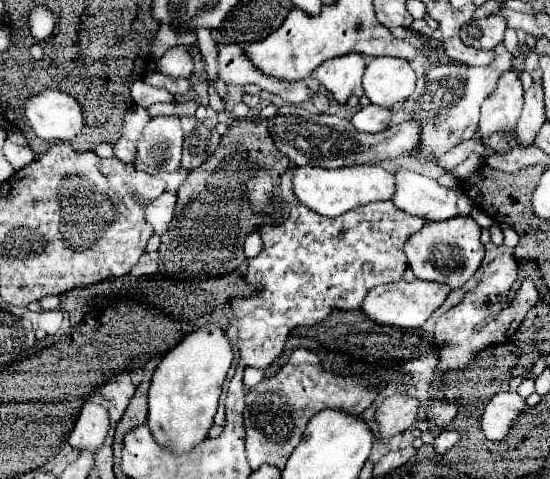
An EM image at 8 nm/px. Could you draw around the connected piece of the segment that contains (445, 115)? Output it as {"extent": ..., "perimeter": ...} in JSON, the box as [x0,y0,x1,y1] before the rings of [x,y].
{"extent":[415,44,511,162],"perimeter":[[[499,44],[495,48],[495,60],[487,66],[467,66],[467,64],[443,64],[429,70],[415,90],[415,120],[421,122],[421,140],[425,142],[425,154],[419,154],[423,162],[429,162],[463,140],[471,140],[477,132],[479,108],[487,94],[497,86],[503,72],[511,68],[511,52]]]}

